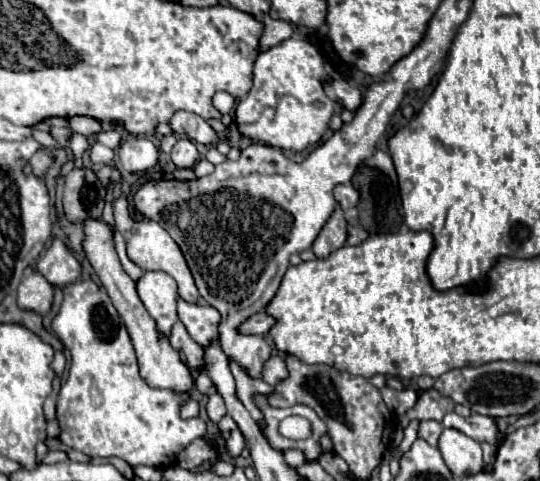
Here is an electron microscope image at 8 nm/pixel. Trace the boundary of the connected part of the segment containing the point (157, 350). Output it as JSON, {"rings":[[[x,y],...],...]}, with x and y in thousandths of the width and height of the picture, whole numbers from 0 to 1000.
{"rings":[[[170,449],[163,457],[156,457],[156,524],[159,524],[159,536],[163,545],[170,549],[178,574],[185,578],[189,595],[196,599],[211,640],[219,644],[241,703],[244,703],[244,715],[248,715],[248,728],[252,728],[252,740],[256,740],[256,761],[259,761],[259,782],[267,786],[267,794],[281,807],[307,807],[307,811],[319,811],[326,819],[344,819],[356,811],[359,802],[359,790],[356,790],[356,778],[352,778],[352,765],[337,753],[333,736],[315,719],[315,707],[311,699],[296,694],[293,682],[289,682],[289,669],[281,665],[281,657],[274,653],[274,644],[267,640],[256,607],[252,607],[252,586],[233,570],[233,561],[226,557],[222,541],[219,541],[219,528],[215,528],[215,516],[211,516],[211,470],[193,462],[189,453],[185,457],[170,457]]]}

